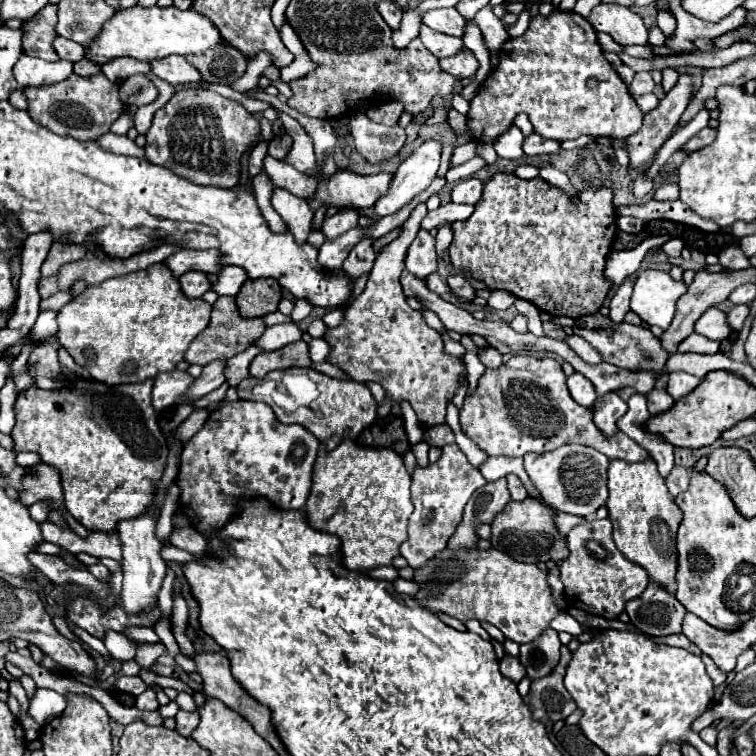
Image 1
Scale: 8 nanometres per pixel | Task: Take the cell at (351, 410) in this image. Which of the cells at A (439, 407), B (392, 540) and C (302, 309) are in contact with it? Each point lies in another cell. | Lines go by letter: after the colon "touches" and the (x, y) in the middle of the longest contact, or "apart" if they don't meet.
A: touches (356, 380)
B: touches (343, 439)
C: apart

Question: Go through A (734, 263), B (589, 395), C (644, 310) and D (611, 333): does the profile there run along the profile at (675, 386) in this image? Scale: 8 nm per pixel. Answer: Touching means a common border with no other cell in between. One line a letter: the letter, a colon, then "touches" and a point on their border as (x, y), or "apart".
A: apart
B: apart
C: apart
D: touches (668, 381)

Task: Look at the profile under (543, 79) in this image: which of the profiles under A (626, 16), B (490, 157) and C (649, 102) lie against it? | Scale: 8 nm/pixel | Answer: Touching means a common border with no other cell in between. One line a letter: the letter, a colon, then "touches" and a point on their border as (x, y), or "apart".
A: touches (592, 25)
B: touches (484, 142)
C: touches (638, 105)

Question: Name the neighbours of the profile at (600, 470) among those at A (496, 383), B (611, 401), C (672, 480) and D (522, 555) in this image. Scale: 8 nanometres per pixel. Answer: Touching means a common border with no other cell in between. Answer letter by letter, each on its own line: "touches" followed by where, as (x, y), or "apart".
A: touches (569, 443)
B: apart
C: apart
D: touches (551, 506)

